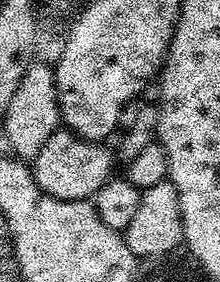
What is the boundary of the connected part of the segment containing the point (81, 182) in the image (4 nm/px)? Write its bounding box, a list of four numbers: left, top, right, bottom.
[32,126,115,200]

